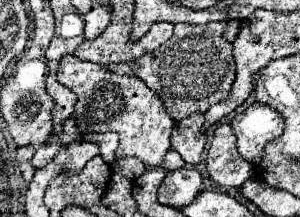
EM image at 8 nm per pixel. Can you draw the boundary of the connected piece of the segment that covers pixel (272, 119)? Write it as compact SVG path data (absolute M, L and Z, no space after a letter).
M252 102L244 112L236 114L232 120L232 132L238 140L238 154L252 164L260 162L264 144L280 136L282 130L284 118L276 110L260 102Z

